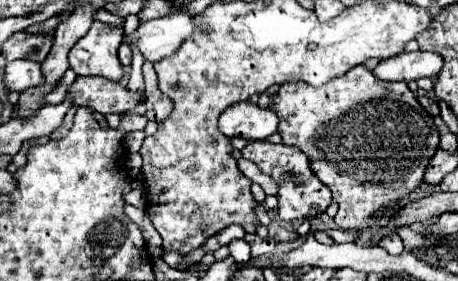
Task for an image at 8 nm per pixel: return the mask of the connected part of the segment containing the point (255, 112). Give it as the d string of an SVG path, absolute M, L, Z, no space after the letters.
M243 102L229 106L219 118L219 130L227 138L245 138L245 140L265 140L275 134L279 118L269 108L259 108L257 104Z

